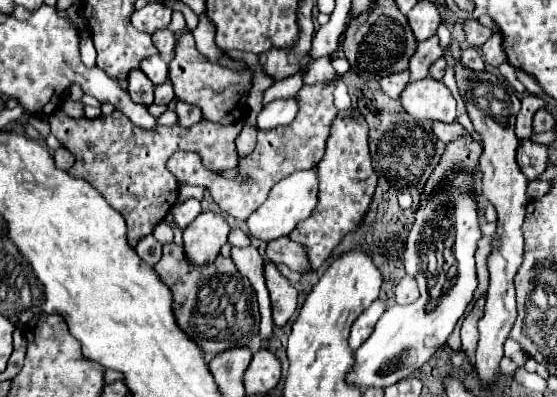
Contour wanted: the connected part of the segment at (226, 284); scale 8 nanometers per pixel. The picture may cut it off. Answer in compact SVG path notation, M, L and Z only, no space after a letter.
M164 245L162 259L154 265L158 277L172 291L172 309L176 317L176 325L202 347L204 353L220 353L234 347L246 347L258 333L258 303L256 293L246 277L238 273L232 259L218 259L212 265L202 265L192 269L184 261L182 247Z

